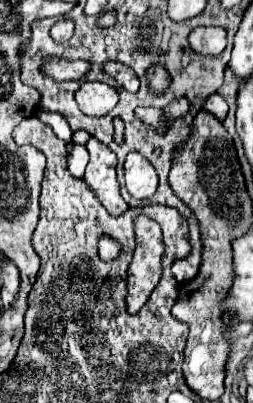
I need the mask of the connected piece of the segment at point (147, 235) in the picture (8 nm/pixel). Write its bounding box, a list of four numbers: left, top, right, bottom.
[125,215,163,315]

